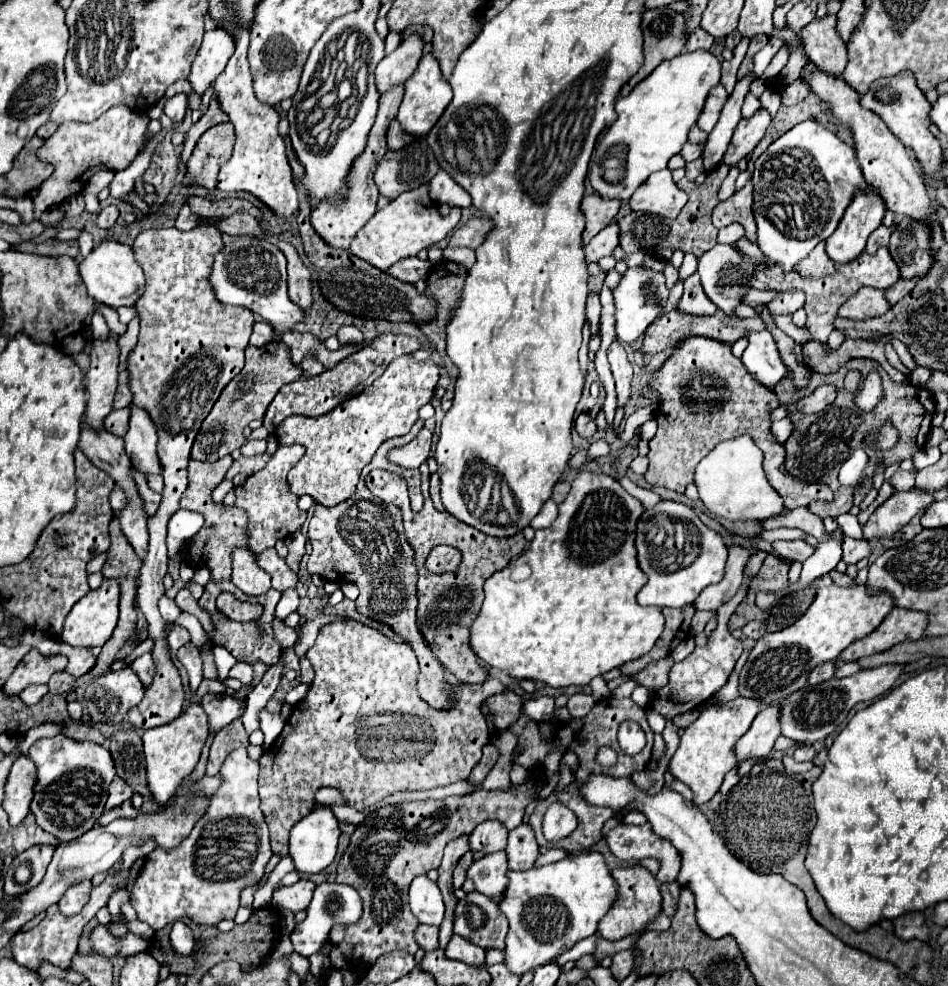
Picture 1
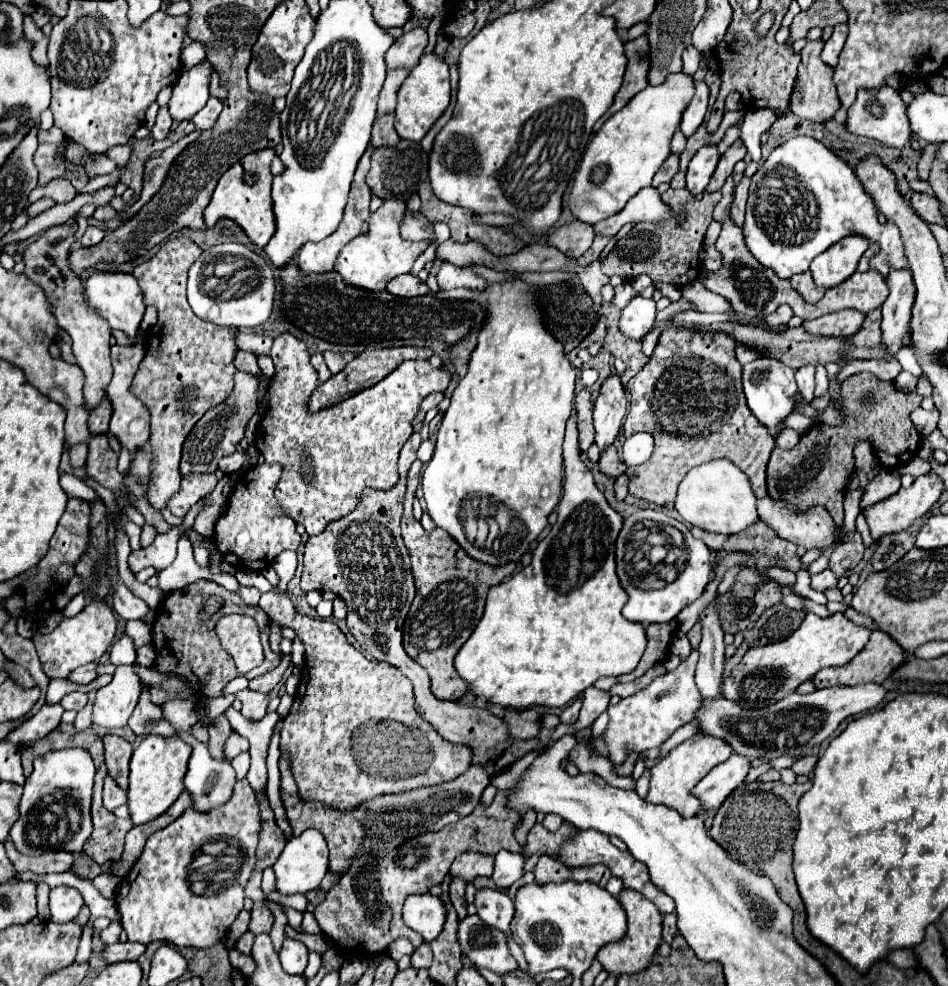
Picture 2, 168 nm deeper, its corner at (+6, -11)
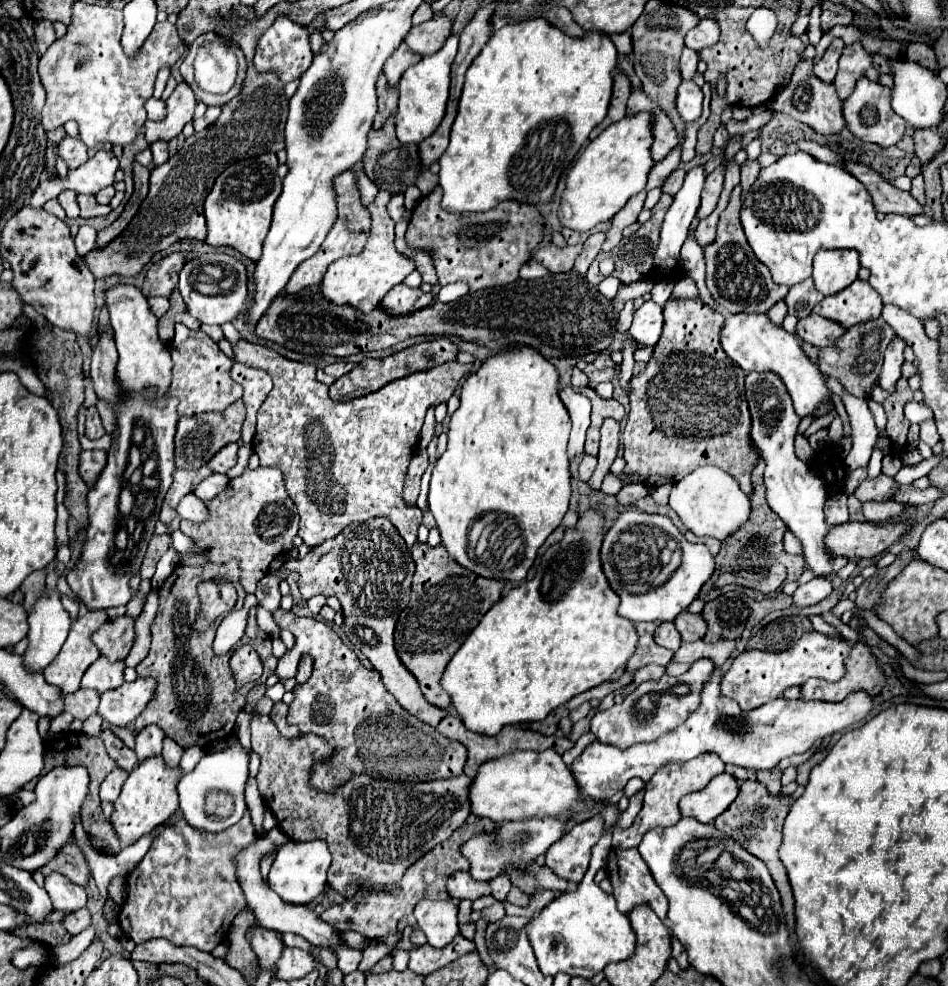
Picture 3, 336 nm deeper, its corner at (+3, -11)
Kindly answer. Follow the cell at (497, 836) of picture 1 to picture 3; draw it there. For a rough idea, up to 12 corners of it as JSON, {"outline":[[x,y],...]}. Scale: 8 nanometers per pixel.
{"outline":[[467,872],[447,880],[447,894],[477,900],[491,894],[489,882],[471,880]]}

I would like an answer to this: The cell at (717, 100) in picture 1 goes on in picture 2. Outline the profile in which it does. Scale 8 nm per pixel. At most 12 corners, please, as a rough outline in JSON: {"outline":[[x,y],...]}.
{"outline":[[696,82],[696,94],[680,122],[680,130],[692,136],[708,110],[708,86]]}

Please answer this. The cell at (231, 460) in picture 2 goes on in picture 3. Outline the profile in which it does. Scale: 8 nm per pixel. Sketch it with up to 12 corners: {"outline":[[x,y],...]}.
{"outline":[[227,444],[209,460],[213,472],[225,474],[237,460],[237,444]]}

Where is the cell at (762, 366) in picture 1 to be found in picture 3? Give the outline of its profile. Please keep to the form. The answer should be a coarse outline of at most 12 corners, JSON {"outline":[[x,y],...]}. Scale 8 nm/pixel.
{"outline":[[747,374],[751,444],[769,508],[815,578],[827,484],[793,452],[799,416],[779,376]]}

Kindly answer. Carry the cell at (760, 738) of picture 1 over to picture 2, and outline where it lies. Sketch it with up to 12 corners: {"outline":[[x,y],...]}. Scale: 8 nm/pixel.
{"outline":[[734,752],[692,792],[704,810],[718,810],[744,782],[750,758]]}

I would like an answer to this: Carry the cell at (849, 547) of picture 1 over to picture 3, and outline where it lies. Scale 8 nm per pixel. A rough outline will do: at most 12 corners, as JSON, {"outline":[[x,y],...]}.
{"outline":[[811,580],[793,594],[793,606],[805,608],[833,592],[829,580]]}

